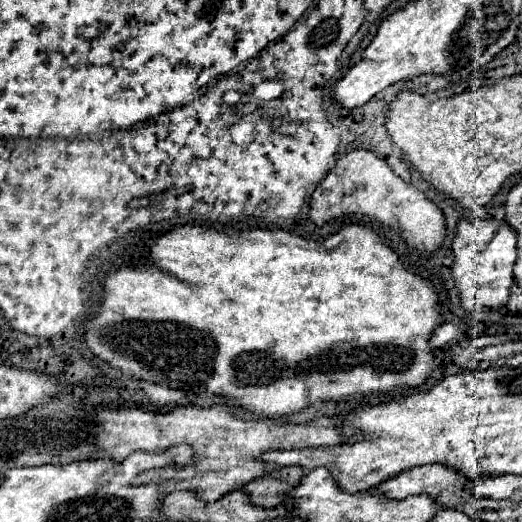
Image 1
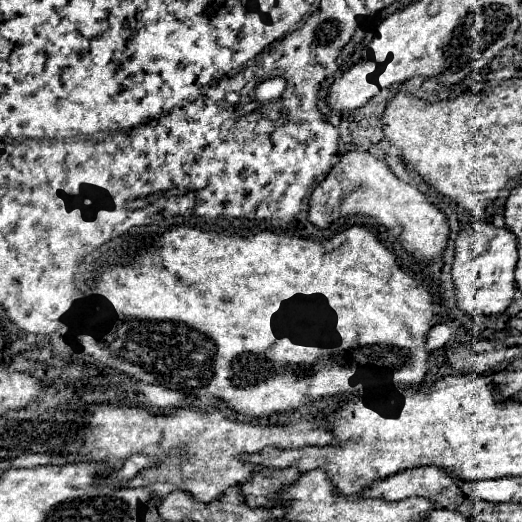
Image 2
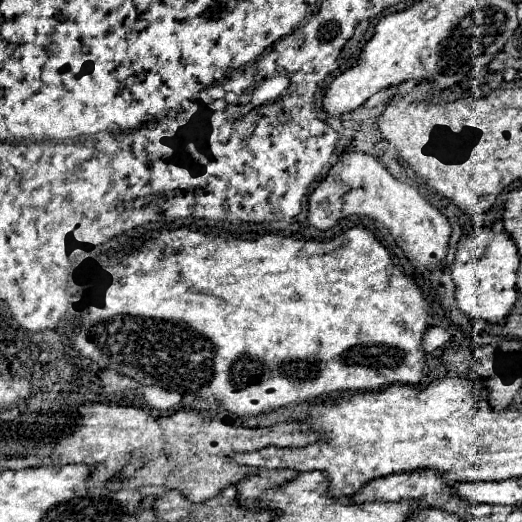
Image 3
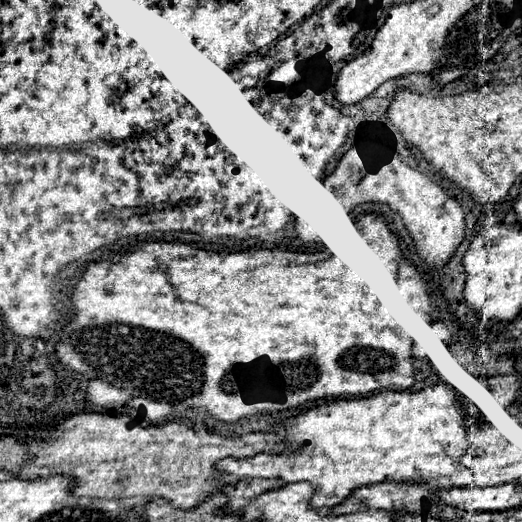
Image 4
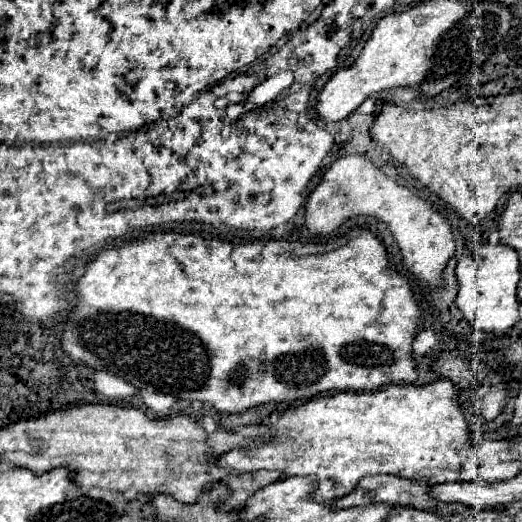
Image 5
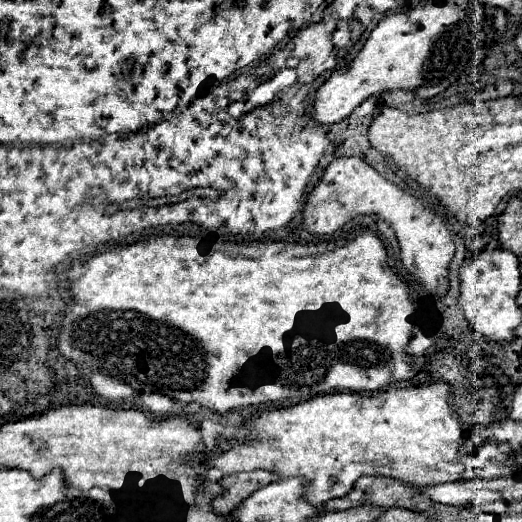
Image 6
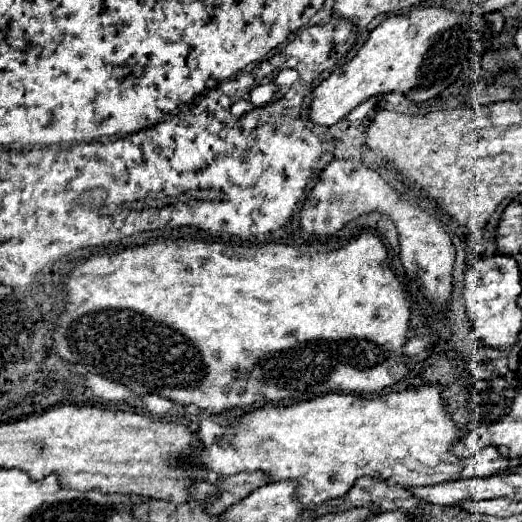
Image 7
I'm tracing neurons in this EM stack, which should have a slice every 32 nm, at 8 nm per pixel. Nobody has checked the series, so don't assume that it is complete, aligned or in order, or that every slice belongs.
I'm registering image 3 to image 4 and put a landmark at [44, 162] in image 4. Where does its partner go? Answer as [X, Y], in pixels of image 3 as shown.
[50, 156]

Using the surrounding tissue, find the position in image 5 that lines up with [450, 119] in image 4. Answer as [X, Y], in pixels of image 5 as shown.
[439, 130]

